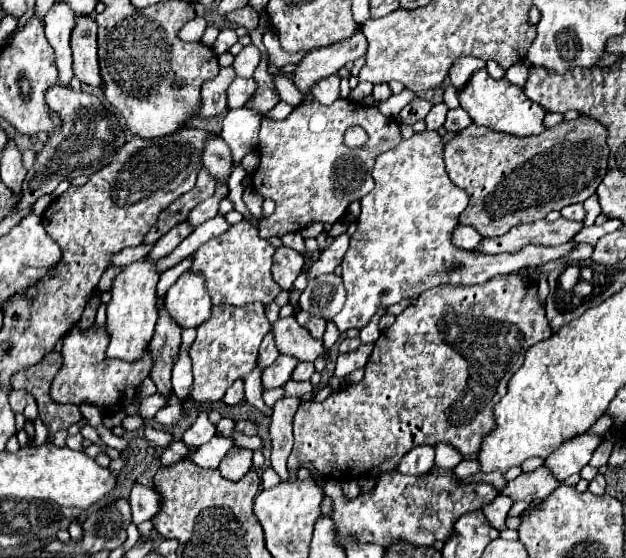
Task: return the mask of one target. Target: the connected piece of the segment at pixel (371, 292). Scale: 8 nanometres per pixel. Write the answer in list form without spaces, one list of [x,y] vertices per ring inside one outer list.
[[[418,132],[408,140],[402,140],[400,146],[384,152],[378,156],[374,164],[374,190],[366,194],[360,204],[362,212],[358,218],[358,228],[354,236],[350,238],[350,248],[342,260],[342,280],[346,286],[346,304],[344,308],[332,318],[332,322],[338,326],[340,332],[346,332],[350,328],[364,328],[370,318],[392,304],[398,304],[402,300],[416,300],[426,290],[432,290],[442,284],[462,284],[462,286],[474,286],[492,280],[494,276],[514,274],[524,268],[540,266],[540,262],[552,262],[560,256],[564,256],[574,242],[566,242],[560,246],[526,246],[524,250],[516,254],[500,254],[500,256],[488,256],[488,254],[476,254],[470,250],[462,250],[458,246],[452,246],[452,232],[458,226],[458,218],[468,206],[468,194],[466,190],[458,188],[444,164],[444,140],[438,132]]]

